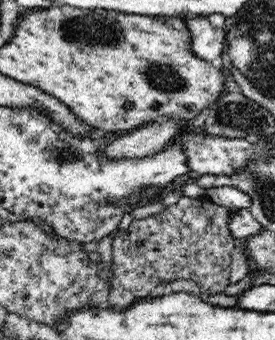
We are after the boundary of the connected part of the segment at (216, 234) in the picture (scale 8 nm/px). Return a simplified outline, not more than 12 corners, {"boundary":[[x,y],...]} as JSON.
{"boundary":[[183,196],[114,242],[109,303],[190,280],[220,294],[231,209]]}

